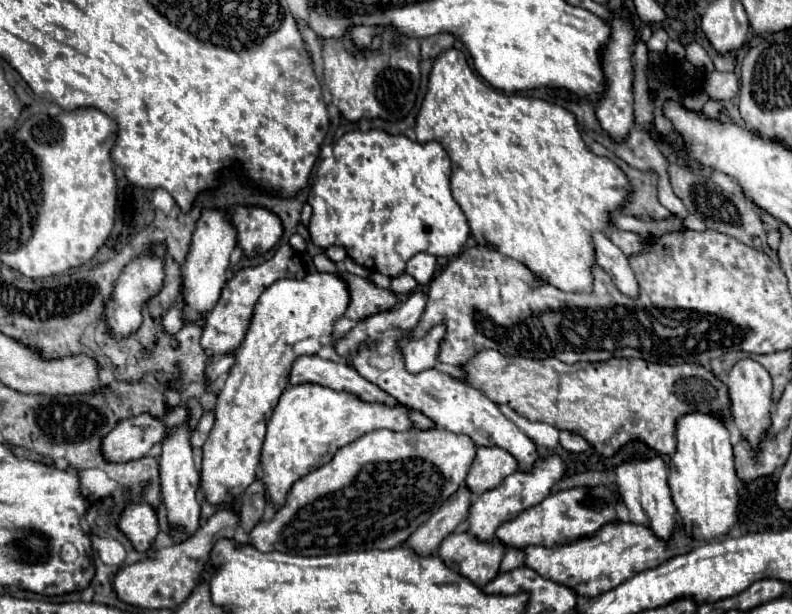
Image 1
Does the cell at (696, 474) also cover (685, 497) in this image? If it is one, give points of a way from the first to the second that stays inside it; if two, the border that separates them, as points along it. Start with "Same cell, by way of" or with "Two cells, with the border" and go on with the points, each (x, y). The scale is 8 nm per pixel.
Same cell, by way of (689, 484)

